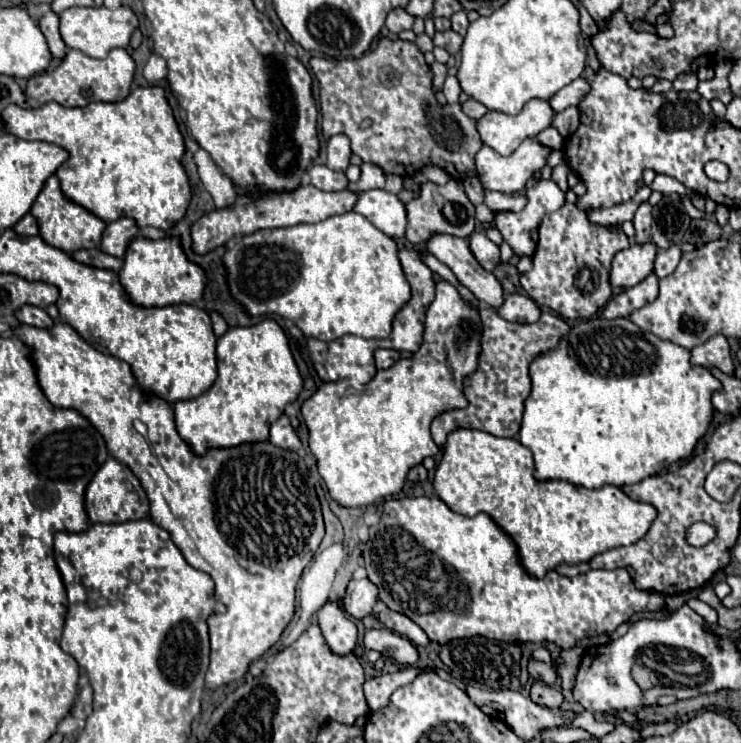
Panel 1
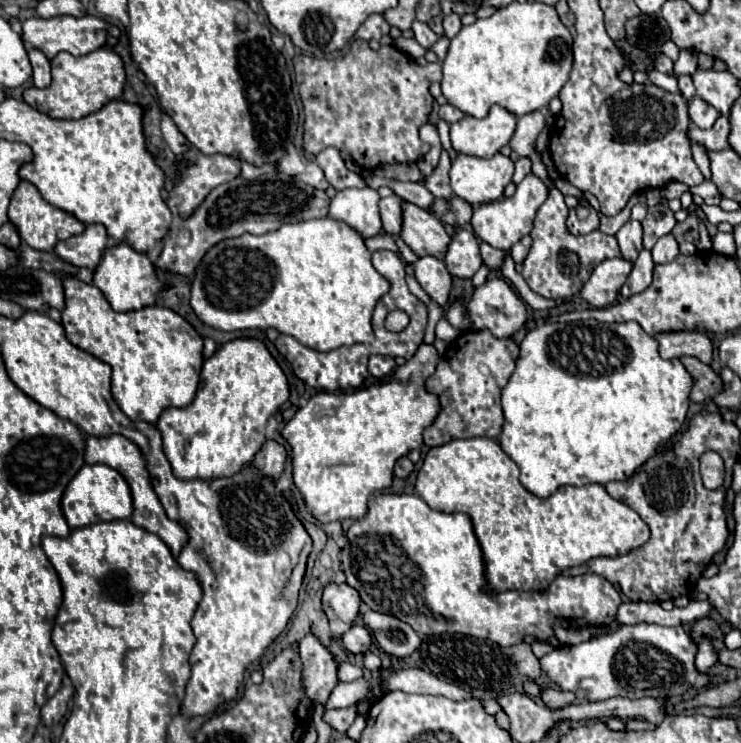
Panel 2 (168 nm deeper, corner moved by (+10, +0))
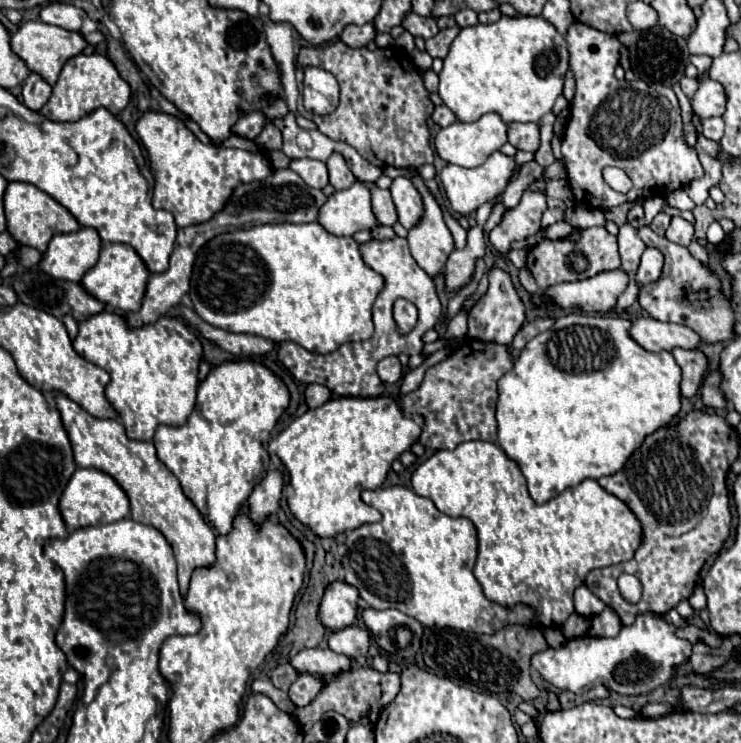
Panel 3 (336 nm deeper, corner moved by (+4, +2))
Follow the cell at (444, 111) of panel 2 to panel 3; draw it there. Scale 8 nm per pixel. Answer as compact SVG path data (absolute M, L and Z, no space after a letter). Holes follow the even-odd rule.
M435 106L433 114L431 114L431 120L433 120L435 124L439 124L439 126L449 126L449 124L457 122L455 114L453 114L447 106Z

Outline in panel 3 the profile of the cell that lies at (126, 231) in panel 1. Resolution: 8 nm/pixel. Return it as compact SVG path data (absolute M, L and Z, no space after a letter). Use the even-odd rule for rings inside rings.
M81 228L71 234L55 234L43 252L39 272L53 278L79 282L87 268L99 258L101 240L93 228Z

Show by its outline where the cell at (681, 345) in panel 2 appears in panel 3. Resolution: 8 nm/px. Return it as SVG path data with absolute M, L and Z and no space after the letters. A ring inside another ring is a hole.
M651 318L631 320L629 336L649 352L671 350L675 346L693 350L699 346L699 336L695 336L695 332L691 332L691 328L687 328L683 324L659 322L659 320L651 320Z

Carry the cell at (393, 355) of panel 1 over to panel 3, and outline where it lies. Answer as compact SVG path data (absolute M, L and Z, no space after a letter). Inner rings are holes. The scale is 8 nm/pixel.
M387 356L377 364L377 374L385 384L395 384L403 378L403 368L397 356Z

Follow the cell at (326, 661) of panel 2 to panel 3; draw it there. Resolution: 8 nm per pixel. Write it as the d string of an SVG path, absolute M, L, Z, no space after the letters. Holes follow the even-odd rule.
M305 674L291 684L289 698L295 706L307 706L319 694L319 688L323 688L323 678L315 674Z

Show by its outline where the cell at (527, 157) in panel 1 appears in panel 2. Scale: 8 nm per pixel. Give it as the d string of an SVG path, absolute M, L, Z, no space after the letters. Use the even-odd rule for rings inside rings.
M459 154L449 172L453 194L473 206L495 202L511 182L513 170L515 162L503 154L495 154L493 158Z

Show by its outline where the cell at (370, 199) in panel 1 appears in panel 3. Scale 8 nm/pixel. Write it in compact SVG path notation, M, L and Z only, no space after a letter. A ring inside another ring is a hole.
M357 180L351 188L333 192L319 208L317 222L335 236L353 236L359 230L371 230L377 220L371 212L369 188Z

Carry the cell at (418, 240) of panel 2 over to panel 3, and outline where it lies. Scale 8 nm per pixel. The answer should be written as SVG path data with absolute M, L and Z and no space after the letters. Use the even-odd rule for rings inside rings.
M397 176L389 188L393 196L393 204L397 204L397 218L405 228L411 228L415 220L419 220L419 212L423 212L423 198L419 196L417 188L411 184L409 178Z

